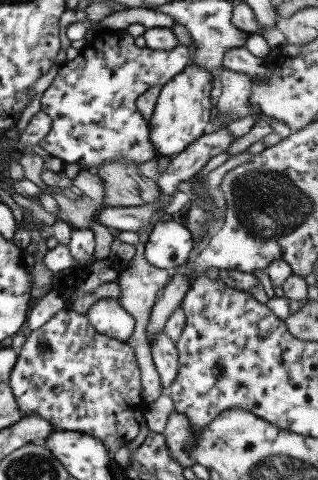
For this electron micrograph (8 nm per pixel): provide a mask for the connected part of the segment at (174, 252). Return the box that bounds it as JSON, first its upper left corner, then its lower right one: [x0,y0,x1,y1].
[144,217,192,270]

